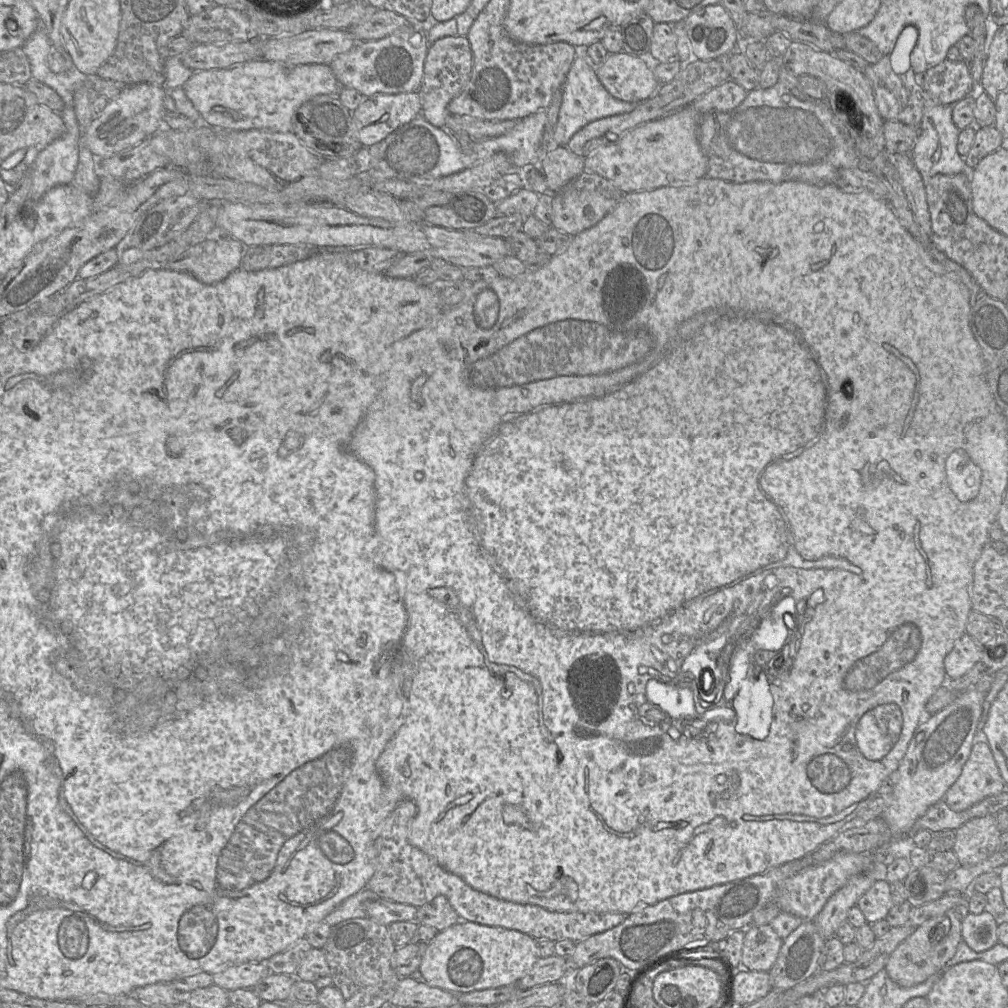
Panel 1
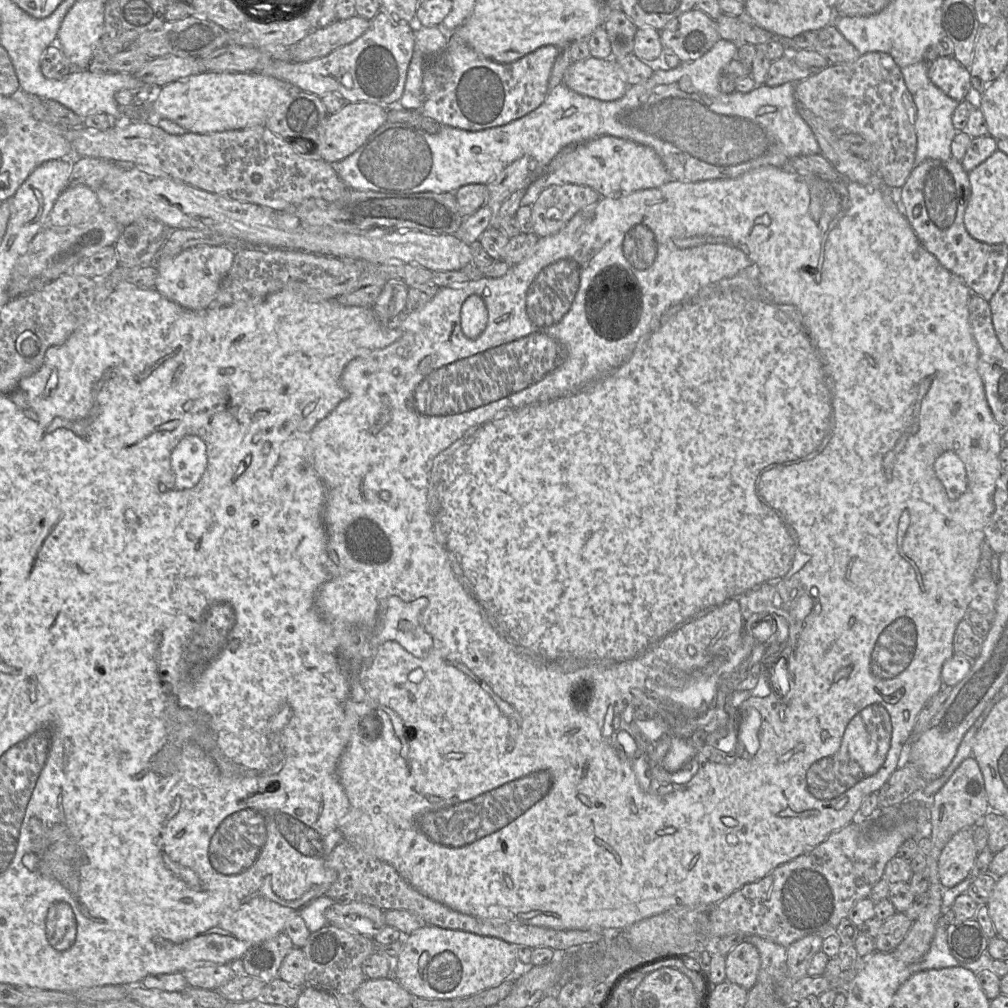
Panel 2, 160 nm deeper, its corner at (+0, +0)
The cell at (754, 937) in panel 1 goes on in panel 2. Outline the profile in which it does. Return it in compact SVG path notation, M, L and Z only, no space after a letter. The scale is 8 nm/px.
M742 942L726 956L726 980L750 991L757 982L760 967L758 949L749 942Z

